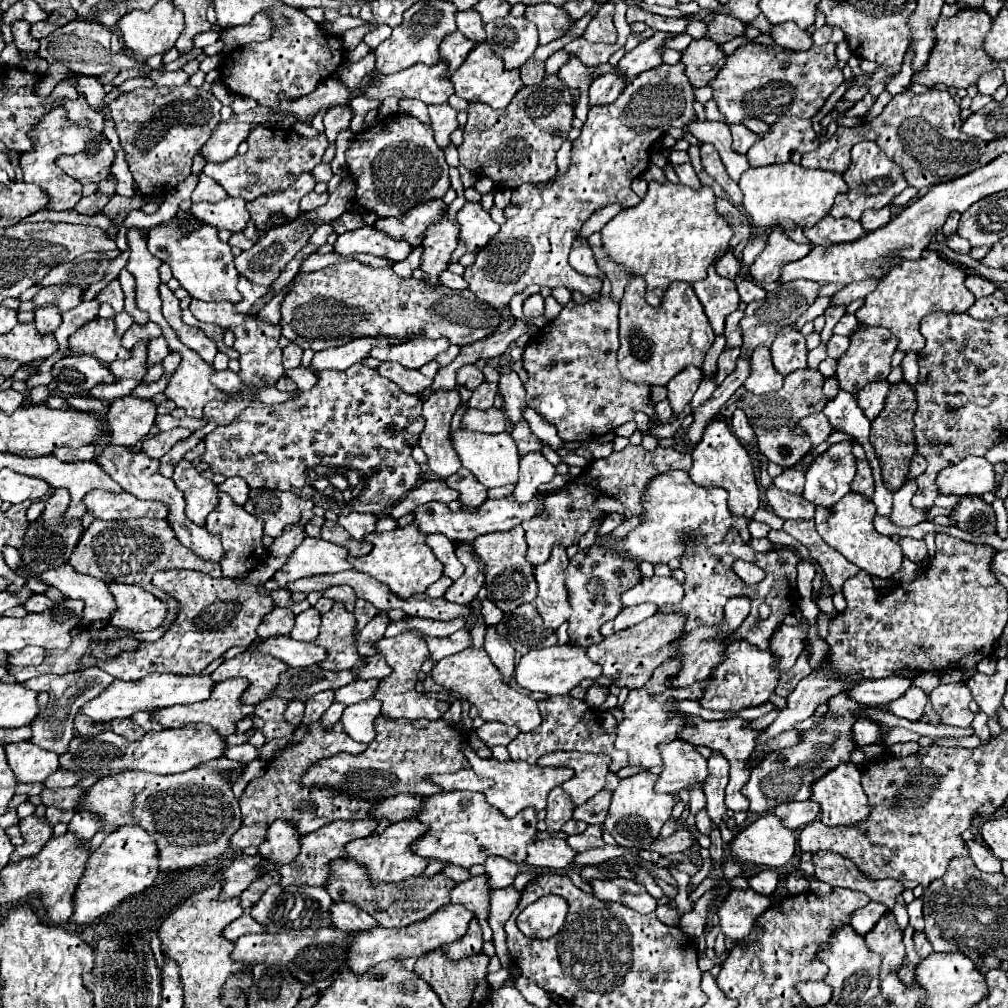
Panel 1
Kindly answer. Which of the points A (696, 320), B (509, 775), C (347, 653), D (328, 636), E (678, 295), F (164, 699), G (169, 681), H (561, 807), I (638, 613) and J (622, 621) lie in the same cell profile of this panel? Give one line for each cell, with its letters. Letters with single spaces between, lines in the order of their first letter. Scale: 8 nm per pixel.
A E
B
C D
F G
H
I J

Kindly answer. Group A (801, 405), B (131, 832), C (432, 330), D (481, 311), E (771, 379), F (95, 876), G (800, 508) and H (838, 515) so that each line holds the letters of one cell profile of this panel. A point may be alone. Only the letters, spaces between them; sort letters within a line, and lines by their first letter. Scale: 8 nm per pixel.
A
B F
C D
E
G
H

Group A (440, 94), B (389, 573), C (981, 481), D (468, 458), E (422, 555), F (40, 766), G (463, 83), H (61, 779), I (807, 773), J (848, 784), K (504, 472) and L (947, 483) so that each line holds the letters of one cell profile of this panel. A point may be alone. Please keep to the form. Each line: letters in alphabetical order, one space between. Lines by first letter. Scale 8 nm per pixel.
A
B E
C L
D K
F
G
H
I
J

